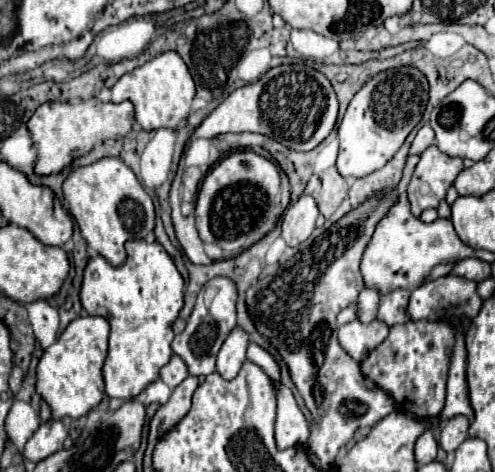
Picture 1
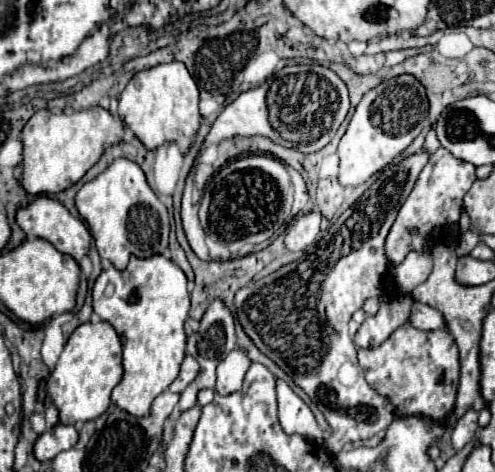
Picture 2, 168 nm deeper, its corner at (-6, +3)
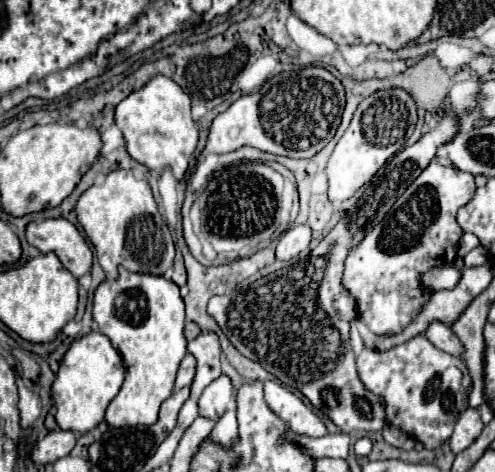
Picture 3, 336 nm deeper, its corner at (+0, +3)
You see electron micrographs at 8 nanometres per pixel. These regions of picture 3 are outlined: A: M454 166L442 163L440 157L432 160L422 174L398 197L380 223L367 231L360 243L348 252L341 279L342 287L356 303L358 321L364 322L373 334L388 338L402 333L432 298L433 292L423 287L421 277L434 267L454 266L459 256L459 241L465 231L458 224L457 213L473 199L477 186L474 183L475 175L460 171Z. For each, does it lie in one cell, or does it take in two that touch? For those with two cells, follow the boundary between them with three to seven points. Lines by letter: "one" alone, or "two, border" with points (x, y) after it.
A: one

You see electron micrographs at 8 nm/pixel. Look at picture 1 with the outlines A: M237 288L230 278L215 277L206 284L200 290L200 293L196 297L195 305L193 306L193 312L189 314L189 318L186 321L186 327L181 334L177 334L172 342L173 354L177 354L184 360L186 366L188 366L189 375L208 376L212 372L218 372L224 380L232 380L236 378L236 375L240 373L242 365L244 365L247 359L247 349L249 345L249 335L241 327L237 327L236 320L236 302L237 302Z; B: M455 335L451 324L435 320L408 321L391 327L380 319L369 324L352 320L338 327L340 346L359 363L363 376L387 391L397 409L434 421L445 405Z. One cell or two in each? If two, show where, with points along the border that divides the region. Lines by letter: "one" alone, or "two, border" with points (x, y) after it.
A: two, border (237, 327), (225, 338), (219, 348), (215, 359), (215, 370)
B: two, border (390, 327), (385, 338), (358, 362)

